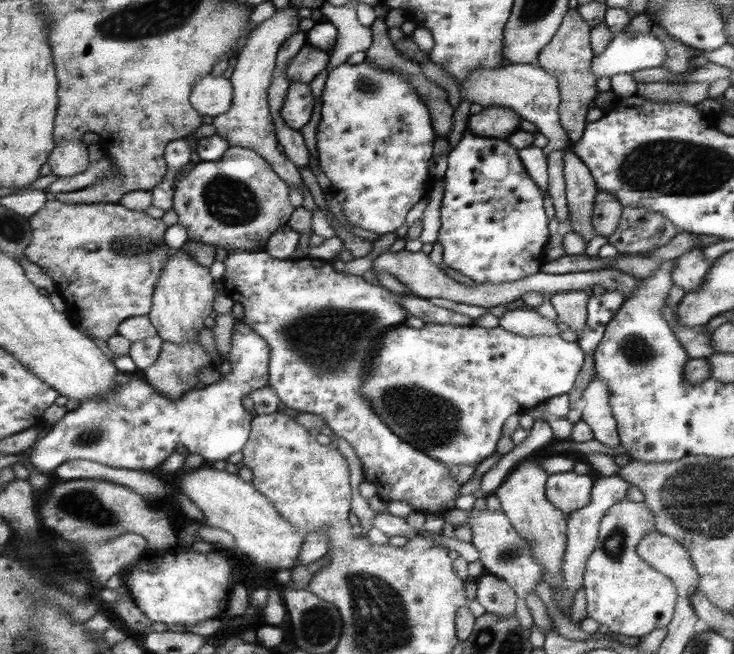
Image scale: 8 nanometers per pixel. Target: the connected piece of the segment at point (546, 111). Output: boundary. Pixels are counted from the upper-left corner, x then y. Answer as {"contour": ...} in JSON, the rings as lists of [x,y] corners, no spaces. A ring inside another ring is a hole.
{"contour":[[[538,63],[509,64],[498,68],[478,67],[470,69],[463,81],[458,82],[456,78],[454,81],[458,85],[462,99],[469,100],[471,104],[480,104],[483,108],[487,106],[511,108],[520,114],[522,119],[534,124],[548,140],[548,145],[543,149],[544,152],[562,151],[564,146],[572,145],[568,134],[561,126],[560,82]]]}

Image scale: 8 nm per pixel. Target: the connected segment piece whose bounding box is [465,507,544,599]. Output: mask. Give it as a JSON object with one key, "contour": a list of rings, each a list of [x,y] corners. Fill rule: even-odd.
{"contour":[[[474,507],[470,510],[468,523],[472,527],[472,544],[480,554],[485,573],[503,578],[518,597],[525,599],[529,592],[535,592],[539,580],[544,580],[543,568],[533,559],[533,547],[518,534],[507,514],[503,511],[478,511]]]}

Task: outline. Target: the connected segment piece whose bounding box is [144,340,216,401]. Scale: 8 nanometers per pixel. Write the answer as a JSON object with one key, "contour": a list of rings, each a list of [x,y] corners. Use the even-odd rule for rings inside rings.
{"contour":[[[198,340],[186,344],[163,342],[158,360],[144,370],[145,381],[164,398],[178,401],[200,385],[197,374],[204,367],[216,367]]]}

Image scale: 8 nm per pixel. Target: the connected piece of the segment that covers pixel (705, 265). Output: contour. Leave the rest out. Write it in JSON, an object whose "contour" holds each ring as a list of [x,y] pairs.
{"contour":[[[699,245],[676,259],[672,271],[673,284],[680,286],[685,293],[701,288],[710,272],[712,264],[704,259],[702,249],[703,247]]]}

